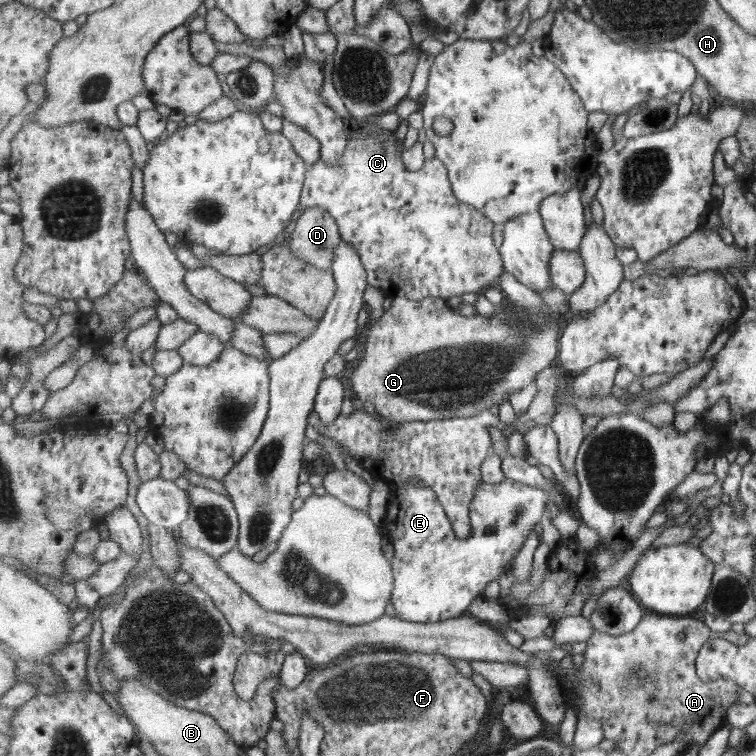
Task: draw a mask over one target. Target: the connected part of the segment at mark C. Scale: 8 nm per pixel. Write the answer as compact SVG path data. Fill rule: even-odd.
M353 127L352 135L348 139L348 145L344 152L343 158L340 158L339 164L329 164L326 161L319 159L315 164L311 164L307 169L306 182L302 190L302 206L304 210L309 207L322 206L326 208L331 215L338 221L342 239L345 239L347 244L353 244L355 250L359 254L359 258L363 262L363 266L367 269L367 284L368 286L379 286L381 292L386 297L390 298L407 298L409 300L424 300L430 297L438 297L445 300L450 300L452 297L463 296L463 294L482 294L489 288L498 287L502 278L504 261L500 248L493 244L493 232L495 232L495 224L491 218L487 218L479 209L476 209L470 204L464 203L455 196L452 182L448 173L447 165L439 158L431 158L421 171L409 172L406 169L402 159L403 145L397 145L397 138L393 137L394 131L391 131L391 136L387 141L381 143L379 139L375 139L375 134L379 132L361 132L360 129Z

